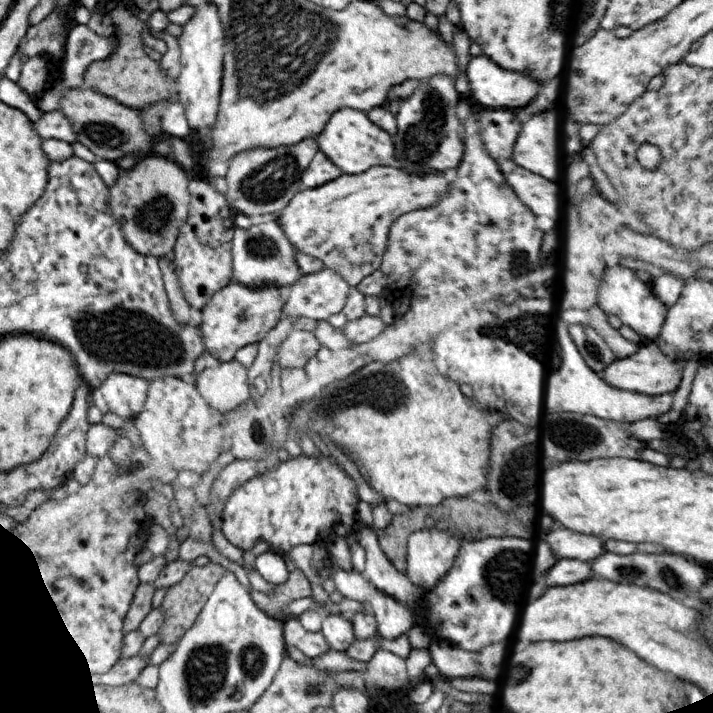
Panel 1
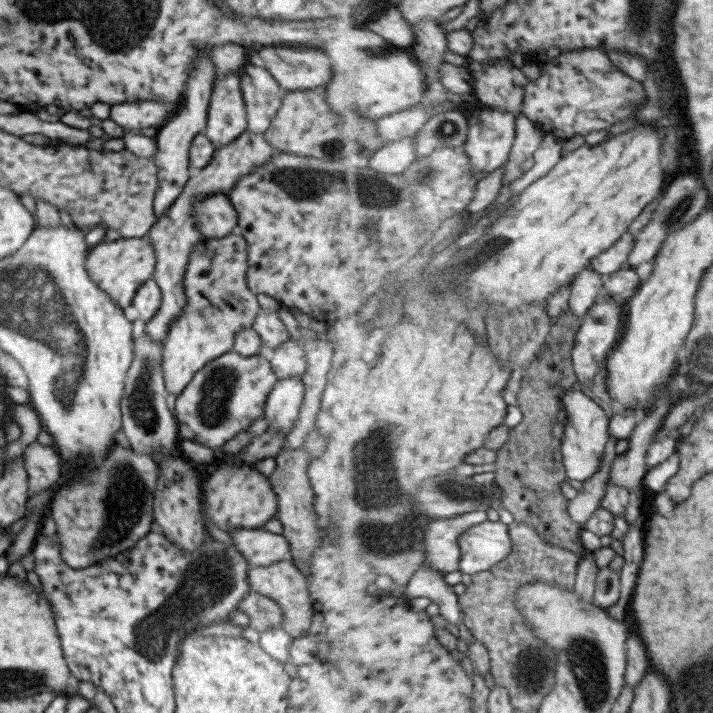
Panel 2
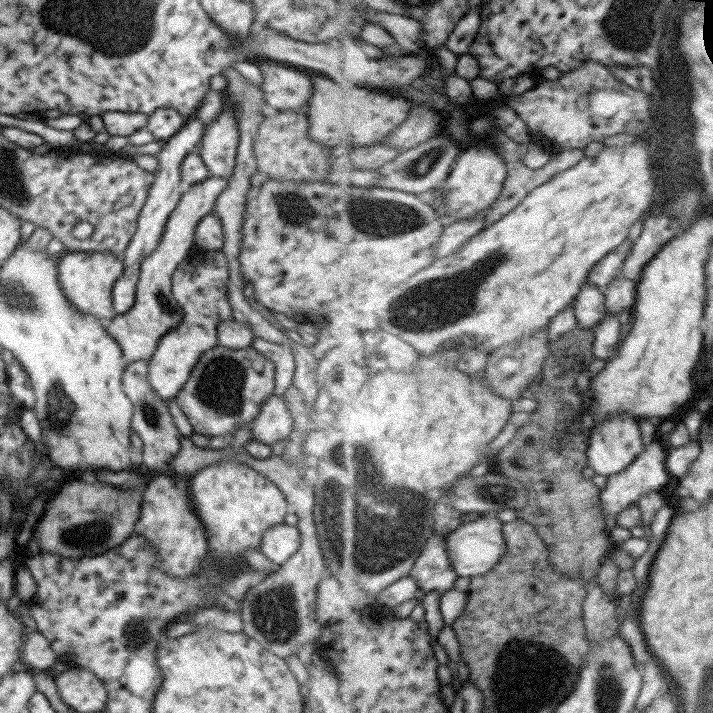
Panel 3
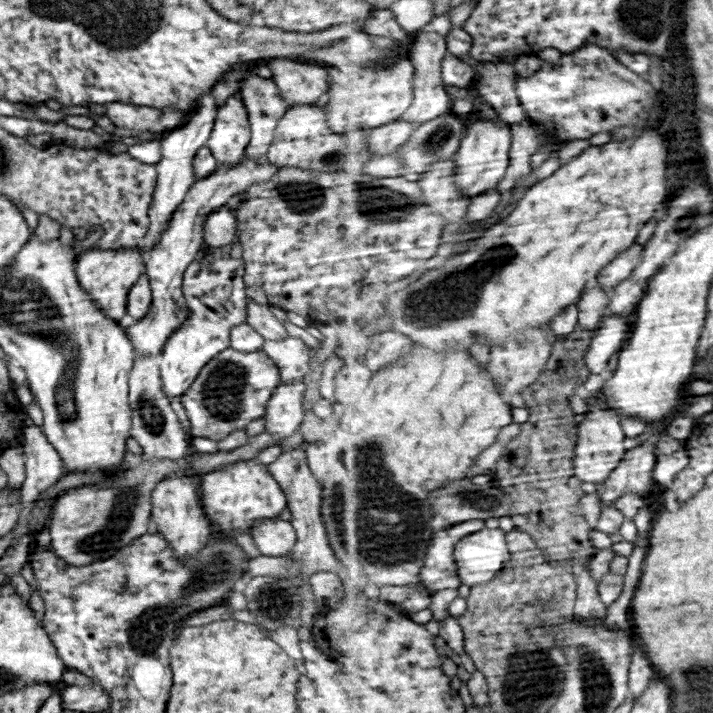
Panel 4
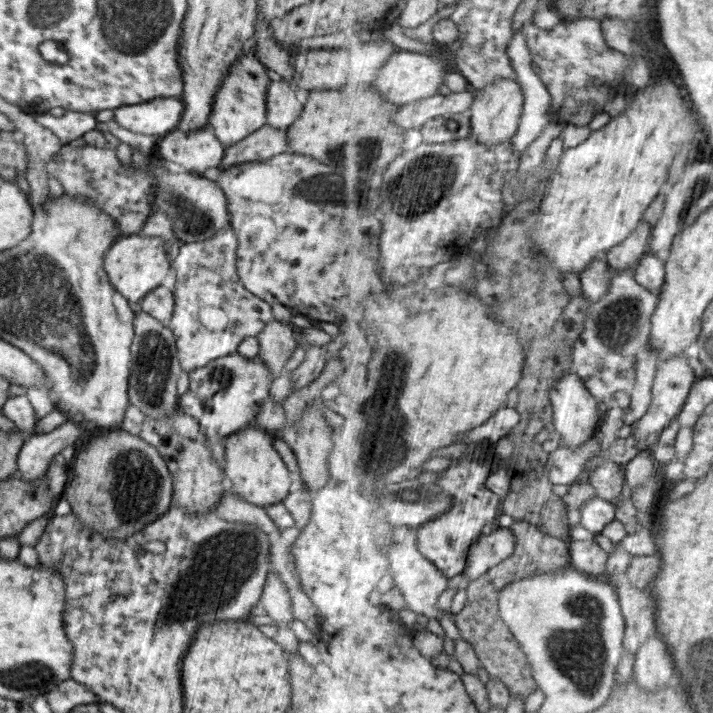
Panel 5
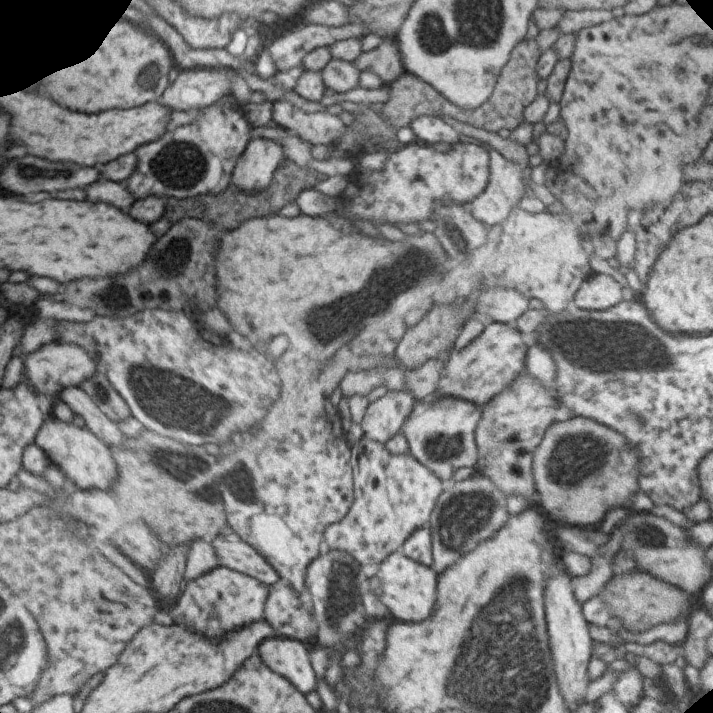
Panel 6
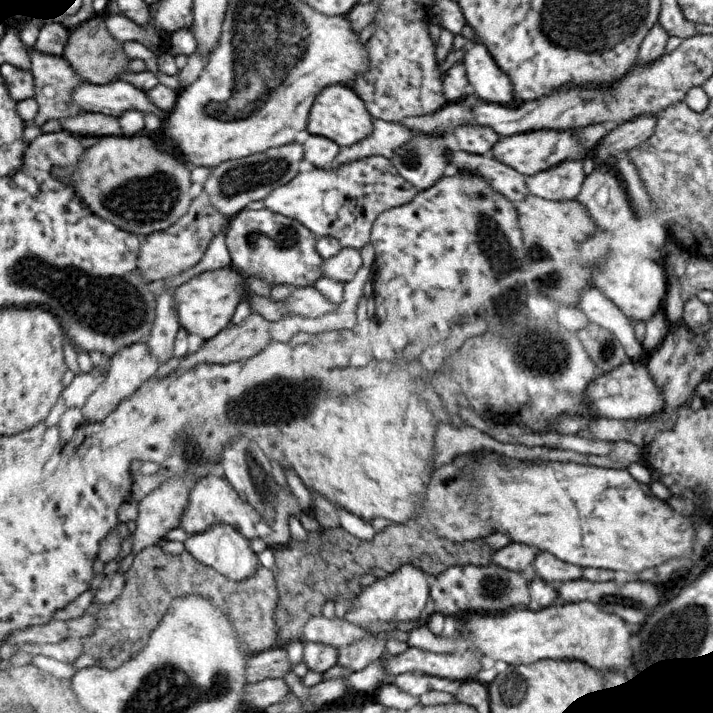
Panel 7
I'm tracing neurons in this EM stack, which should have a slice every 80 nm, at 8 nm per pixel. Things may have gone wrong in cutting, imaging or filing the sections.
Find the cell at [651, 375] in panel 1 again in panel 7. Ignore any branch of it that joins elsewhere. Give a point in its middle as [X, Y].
[628, 394]

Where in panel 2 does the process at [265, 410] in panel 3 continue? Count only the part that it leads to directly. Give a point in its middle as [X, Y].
[281, 409]

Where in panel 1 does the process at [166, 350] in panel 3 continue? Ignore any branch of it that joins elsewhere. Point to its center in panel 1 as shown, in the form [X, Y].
[340, 221]

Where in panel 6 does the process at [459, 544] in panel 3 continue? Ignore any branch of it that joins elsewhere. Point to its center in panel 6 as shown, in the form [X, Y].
[429, 128]

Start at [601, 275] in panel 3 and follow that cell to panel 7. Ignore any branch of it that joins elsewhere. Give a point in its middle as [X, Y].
[547, 569]

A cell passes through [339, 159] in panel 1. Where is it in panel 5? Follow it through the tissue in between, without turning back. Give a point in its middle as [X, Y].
[135, 265]

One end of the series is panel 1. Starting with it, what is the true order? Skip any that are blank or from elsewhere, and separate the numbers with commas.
1, 6, 5, 7, 2, 4, 3

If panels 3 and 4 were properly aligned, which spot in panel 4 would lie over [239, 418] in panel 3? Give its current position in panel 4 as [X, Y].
[241, 423]

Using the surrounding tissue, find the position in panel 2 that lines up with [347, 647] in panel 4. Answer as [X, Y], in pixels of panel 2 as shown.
[343, 645]

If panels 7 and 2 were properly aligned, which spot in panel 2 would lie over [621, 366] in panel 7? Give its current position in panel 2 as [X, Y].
[471, 121]

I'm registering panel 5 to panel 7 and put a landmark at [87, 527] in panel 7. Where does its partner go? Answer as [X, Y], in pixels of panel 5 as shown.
[409, 661]

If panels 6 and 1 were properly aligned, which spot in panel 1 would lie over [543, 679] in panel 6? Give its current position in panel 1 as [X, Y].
[231, 17]

